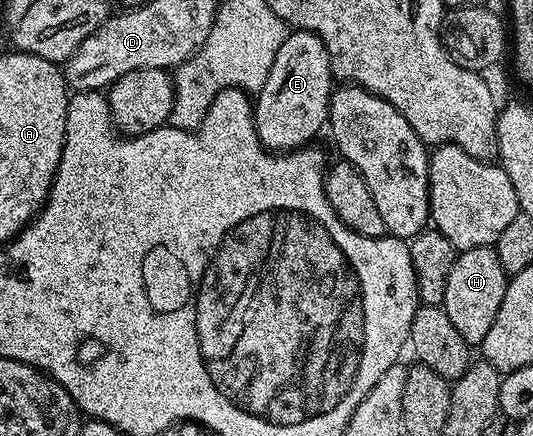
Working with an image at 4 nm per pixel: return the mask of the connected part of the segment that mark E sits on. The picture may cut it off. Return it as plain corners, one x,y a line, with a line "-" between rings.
291,29
286,35
284,44
280,44
280,52
276,52
276,60
272,63
272,72
268,72
268,80
264,80
264,88
260,88
256,92
256,97
253,99
252,105
254,108
254,127
258,133
258,138
261,140
263,146
271,152
289,152
302,147
310,142
318,133
323,133
324,127
327,125
330,116
330,95
332,93
332,85
335,81
334,73
330,71
330,61
328,60
328,48
324,48
324,40
320,40
320,36
316,36
307,30

